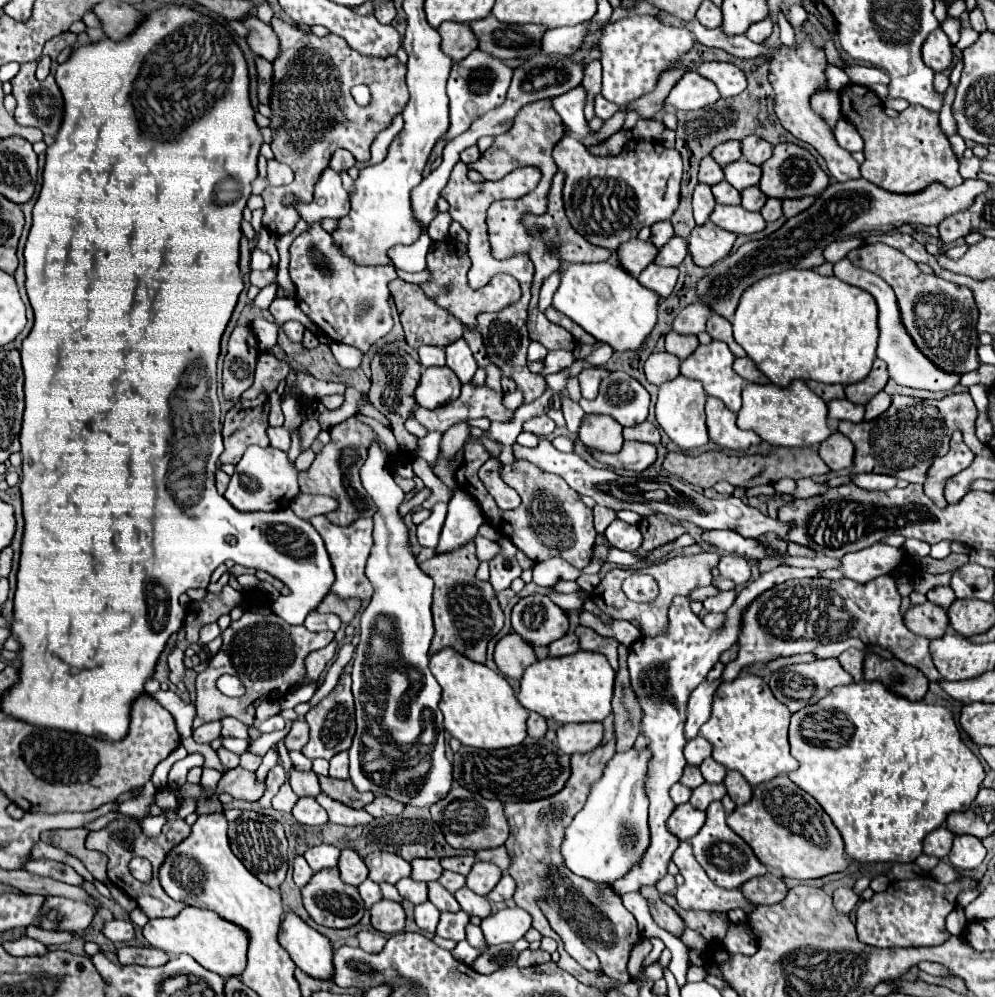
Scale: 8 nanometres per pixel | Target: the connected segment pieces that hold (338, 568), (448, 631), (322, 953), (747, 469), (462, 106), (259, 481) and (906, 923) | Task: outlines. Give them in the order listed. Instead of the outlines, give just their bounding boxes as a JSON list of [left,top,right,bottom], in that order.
[[310,516,372,600],[420,540,504,662],[278,912,334,980],[664,448,830,488],[444,50,512,140],[224,446,300,512],[856,876,976,948]]

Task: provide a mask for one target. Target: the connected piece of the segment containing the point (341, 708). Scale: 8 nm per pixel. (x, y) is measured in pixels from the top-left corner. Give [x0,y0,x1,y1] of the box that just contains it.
[302,670,356,760]

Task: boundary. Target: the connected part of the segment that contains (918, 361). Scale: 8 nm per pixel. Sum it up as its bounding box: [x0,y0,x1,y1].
[834,258,960,392]

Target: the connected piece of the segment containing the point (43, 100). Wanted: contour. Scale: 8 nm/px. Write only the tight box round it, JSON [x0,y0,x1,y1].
[10,61,64,136]

